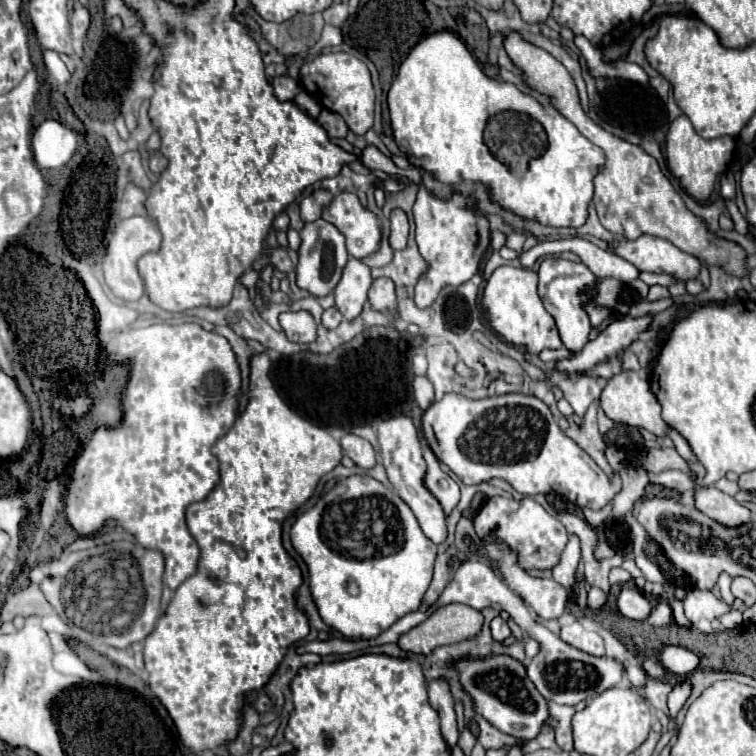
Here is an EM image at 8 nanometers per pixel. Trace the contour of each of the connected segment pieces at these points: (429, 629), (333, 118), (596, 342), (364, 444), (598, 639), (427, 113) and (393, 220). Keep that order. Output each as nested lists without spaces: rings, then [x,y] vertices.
[[[448,604],[438,608],[428,620],[400,636],[398,646],[404,652],[430,654],[434,648],[454,644],[474,636],[482,626],[482,614],[464,604]]]
[[[322,110],[322,114],[318,116],[318,122],[322,124],[322,128],[332,136],[332,138],[346,138],[348,134],[348,126],[342,120],[340,114],[330,112],[330,110]]]
[[[616,310],[614,314],[616,318],[612,318],[610,324],[602,328],[598,336],[590,340],[580,354],[576,354],[574,358],[556,360],[556,370],[570,372],[570,374],[582,374],[594,368],[594,364],[600,364],[602,360],[610,360],[610,356],[614,358],[620,356],[632,342],[636,342],[644,332],[650,330],[654,316],[656,316],[654,312],[650,312],[646,316],[632,318],[630,314],[622,314]]]
[[[346,434],[346,436],[342,436],[340,444],[342,444],[344,454],[350,456],[356,466],[360,466],[364,470],[370,470],[376,466],[376,452],[368,440],[354,436],[354,434]]]
[[[574,620],[562,626],[560,630],[560,638],[564,642],[568,642],[570,646],[592,654],[592,656],[604,656],[604,638],[596,632],[596,630],[588,630],[586,626],[582,626],[582,622]]]
[[[442,30],[430,34],[414,46],[414,50],[400,64],[390,86],[388,110],[393,138],[400,152],[406,154],[414,166],[422,166],[432,172],[440,182],[484,182],[494,200],[500,200],[506,210],[512,210],[522,218],[536,218],[548,226],[582,226],[586,222],[586,208],[594,192],[592,178],[604,164],[604,152],[586,140],[578,128],[552,106],[542,106],[532,96],[522,94],[514,84],[488,78],[466,44],[454,32]]]
[[[394,208],[390,214],[390,246],[394,250],[402,250],[406,248],[406,240],[408,240],[406,212],[402,212],[400,208]]]

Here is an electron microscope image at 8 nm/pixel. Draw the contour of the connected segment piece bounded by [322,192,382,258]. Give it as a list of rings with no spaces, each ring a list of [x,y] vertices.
[[[350,192],[334,196],[330,206],[322,212],[322,218],[336,224],[346,236],[346,248],[350,256],[366,258],[378,252],[382,240],[378,216],[364,208],[358,196]]]

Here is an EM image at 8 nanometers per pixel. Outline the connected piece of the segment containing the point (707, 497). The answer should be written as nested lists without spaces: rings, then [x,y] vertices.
[[[696,488],[696,508],[726,528],[738,528],[752,520],[752,512],[744,504],[738,504],[732,496],[720,492],[716,488]]]

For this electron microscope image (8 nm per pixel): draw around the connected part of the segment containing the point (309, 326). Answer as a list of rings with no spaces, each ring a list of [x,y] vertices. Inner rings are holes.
[[[306,310],[282,312],[280,314],[280,326],[282,326],[286,338],[290,342],[296,342],[296,344],[310,344],[318,338],[316,322],[314,322],[312,314]]]

